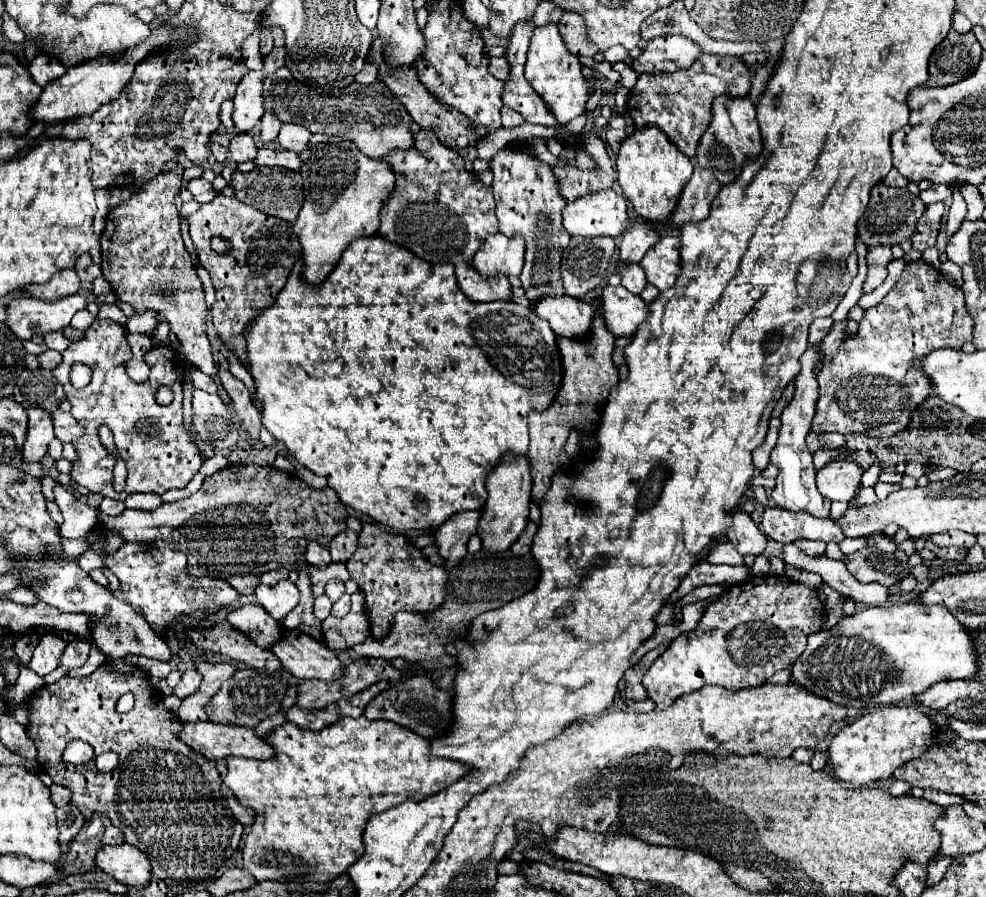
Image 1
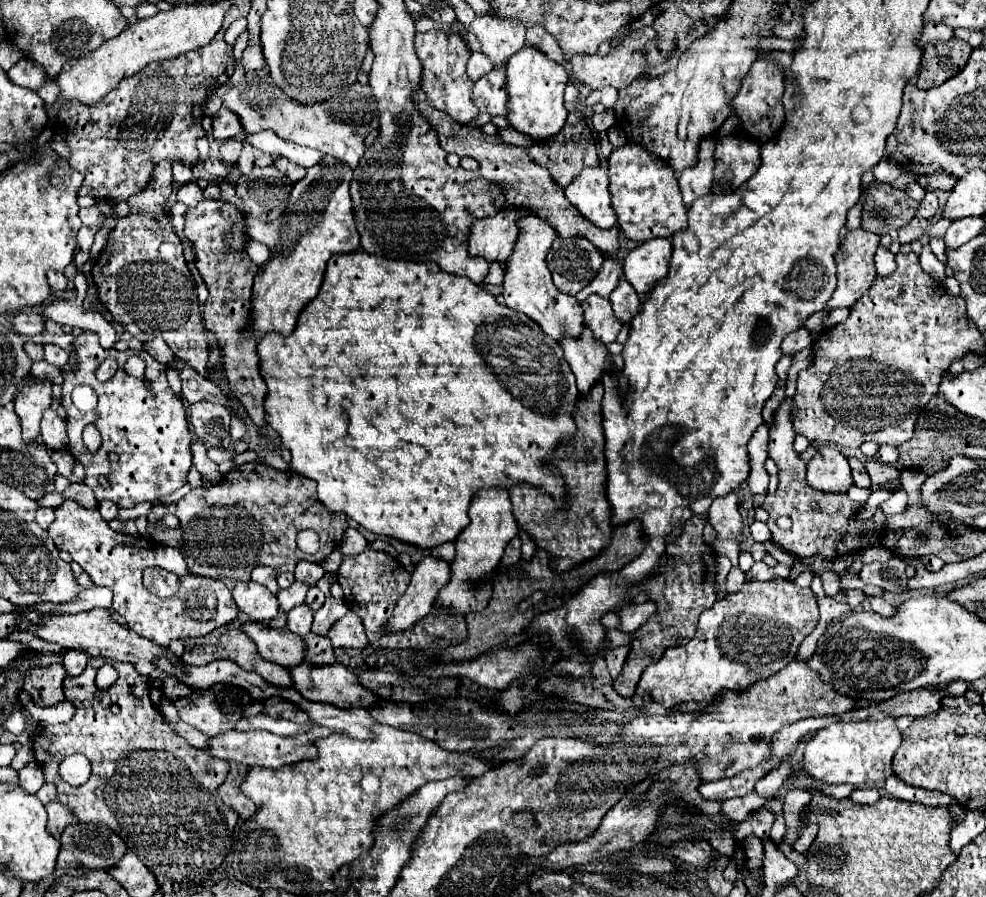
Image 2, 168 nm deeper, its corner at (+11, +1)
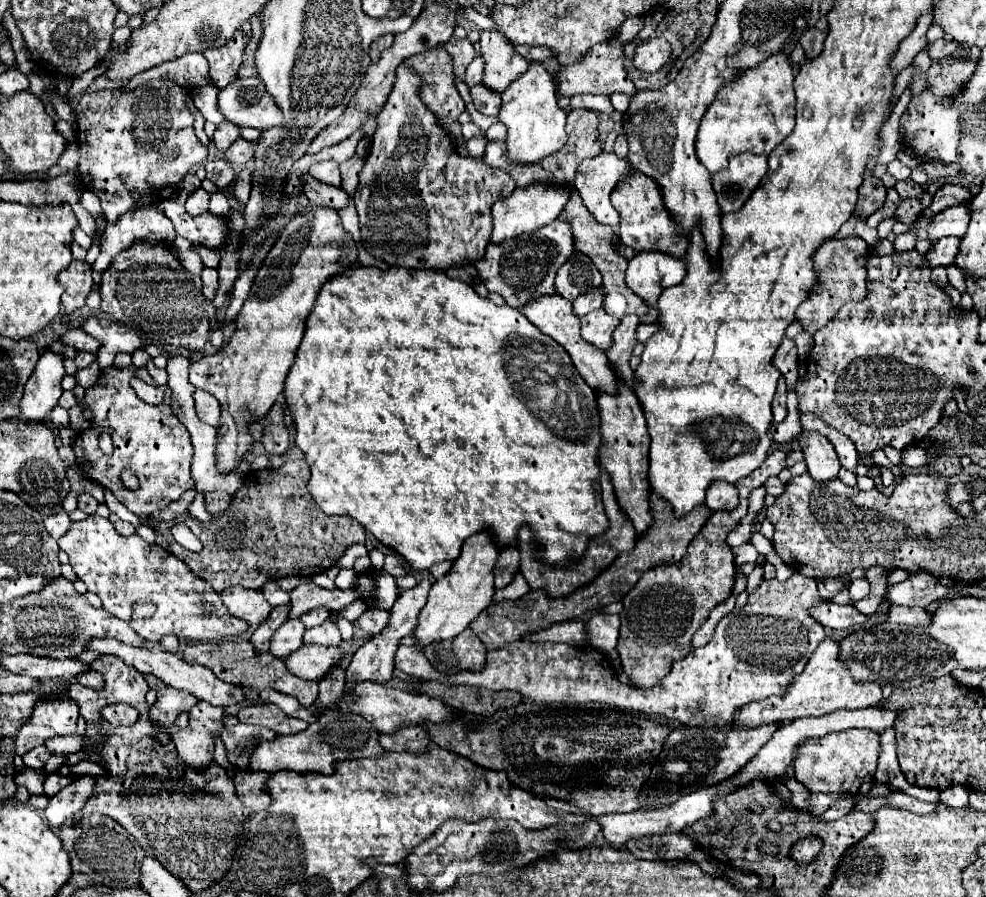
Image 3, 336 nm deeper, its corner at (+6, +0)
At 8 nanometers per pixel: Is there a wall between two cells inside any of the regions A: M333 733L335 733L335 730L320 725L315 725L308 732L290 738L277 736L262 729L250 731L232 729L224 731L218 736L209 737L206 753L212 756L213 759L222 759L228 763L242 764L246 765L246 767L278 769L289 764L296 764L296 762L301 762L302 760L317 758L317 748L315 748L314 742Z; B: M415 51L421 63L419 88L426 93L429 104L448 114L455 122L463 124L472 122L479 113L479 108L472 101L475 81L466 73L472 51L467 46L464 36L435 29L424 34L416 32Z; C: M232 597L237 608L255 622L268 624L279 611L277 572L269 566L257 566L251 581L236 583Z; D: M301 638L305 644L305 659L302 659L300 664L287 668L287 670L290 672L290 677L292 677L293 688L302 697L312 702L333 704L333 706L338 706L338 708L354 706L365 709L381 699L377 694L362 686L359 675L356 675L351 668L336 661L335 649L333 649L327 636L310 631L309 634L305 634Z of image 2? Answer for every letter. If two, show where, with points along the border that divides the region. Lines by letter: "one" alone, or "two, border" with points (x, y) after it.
A: one
B: one
C: two, border (251, 581), (260, 583), (276, 594)
D: two, border (305, 659), (318, 664), (336, 662)

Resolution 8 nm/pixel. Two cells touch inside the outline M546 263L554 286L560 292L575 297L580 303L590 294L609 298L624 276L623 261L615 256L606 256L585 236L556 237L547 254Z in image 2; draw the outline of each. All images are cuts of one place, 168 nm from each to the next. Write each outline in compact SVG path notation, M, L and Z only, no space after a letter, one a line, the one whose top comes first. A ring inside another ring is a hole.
M585 236L556 237L546 263L554 286L576 297L578 292L592 283L600 271L606 255Z
M606 256L592 283L578 292L575 298L580 303L584 302L590 294L598 294L603 298L609 298L610 294L616 289L616 285L623 280L623 276L623 261L615 256Z

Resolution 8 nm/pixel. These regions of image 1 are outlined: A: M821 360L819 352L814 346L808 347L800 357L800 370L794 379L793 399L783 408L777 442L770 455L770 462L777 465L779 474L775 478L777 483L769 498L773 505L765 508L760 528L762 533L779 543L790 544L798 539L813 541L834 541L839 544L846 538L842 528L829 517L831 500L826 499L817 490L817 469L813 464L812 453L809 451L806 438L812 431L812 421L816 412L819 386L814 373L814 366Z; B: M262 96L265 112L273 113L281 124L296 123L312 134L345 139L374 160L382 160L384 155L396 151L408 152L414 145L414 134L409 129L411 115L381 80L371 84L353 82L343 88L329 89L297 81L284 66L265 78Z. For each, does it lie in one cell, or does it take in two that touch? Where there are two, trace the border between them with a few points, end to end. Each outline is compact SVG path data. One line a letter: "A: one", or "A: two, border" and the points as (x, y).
A: two, border (773, 505), (787, 510), (808, 512), (814, 516), (828, 518)
B: one

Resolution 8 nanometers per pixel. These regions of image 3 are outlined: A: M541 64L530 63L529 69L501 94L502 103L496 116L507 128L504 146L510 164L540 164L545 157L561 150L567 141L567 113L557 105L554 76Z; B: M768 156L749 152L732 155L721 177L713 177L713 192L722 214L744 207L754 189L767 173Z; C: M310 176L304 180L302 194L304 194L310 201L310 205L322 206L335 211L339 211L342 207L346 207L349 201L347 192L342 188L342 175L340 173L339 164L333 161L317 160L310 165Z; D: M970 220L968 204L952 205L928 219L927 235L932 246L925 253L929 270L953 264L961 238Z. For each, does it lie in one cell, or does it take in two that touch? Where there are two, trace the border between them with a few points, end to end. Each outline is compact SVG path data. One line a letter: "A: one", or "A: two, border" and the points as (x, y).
A: one
B: one
C: two, border (310, 176), (326, 184), (341, 188)
D: two, border (960, 239), (955, 236), (947, 236), (936, 240), (932, 244)

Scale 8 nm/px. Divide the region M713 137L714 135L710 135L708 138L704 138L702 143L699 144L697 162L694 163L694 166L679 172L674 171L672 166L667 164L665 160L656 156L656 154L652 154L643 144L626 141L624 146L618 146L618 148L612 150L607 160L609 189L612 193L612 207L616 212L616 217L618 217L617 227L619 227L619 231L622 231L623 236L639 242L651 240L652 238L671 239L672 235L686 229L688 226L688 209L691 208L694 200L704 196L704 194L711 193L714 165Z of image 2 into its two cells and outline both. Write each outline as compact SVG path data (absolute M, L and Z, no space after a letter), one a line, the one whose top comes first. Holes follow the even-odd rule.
M713 137L704 138L699 144L697 162L678 172L677 179L683 204L686 209L691 208L694 200L704 194L711 193L713 181Z
M629 141L614 148L607 163L612 207L623 236L639 242L652 238L671 239L672 235L686 229L688 209L680 193L678 172L670 164L652 154L645 145Z

